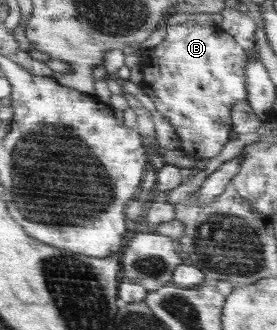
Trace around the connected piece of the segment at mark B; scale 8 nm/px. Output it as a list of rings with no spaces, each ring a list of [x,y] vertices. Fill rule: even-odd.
[[[193,23],[167,25],[159,45],[146,54],[143,65],[143,92],[176,129],[186,157],[211,159],[221,153],[231,132],[231,106],[248,98],[245,49],[219,26]]]

